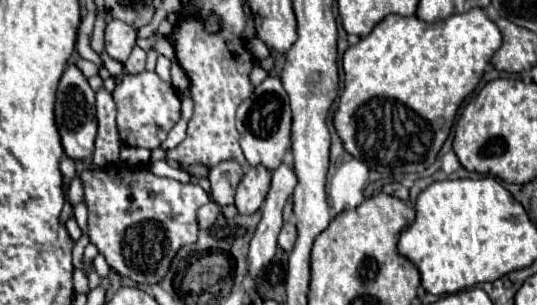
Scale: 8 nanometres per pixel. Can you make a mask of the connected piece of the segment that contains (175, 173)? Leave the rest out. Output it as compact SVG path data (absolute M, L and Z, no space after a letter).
M165 160L154 161L148 165L149 170L158 176L168 177L176 179L181 183L188 183L190 181L190 175L180 167L174 167L167 163Z

